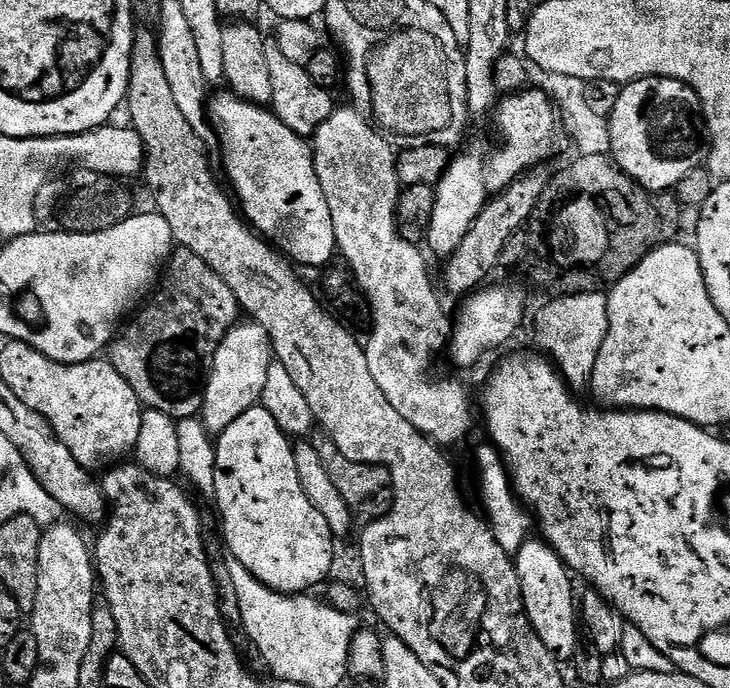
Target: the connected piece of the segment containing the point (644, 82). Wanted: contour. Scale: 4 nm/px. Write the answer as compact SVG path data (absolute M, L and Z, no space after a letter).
M647 76L621 87L609 124L610 156L615 167L653 194L675 189L706 156L706 125L698 94L674 78Z

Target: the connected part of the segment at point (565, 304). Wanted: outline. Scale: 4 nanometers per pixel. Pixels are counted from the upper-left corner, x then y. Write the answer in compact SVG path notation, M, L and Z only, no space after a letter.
M603 291L583 292L577 296L557 295L536 316L536 340L539 351L547 354L558 365L563 377L573 389L587 389L592 379L594 362L598 362L598 350L602 350L602 342L608 329L608 298Z

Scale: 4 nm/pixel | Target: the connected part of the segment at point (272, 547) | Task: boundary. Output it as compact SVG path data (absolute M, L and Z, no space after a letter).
M257 406L246 410L246 414L242 414L238 418L234 418L234 422L230 422L230 426L226 426L226 430L219 433L215 437L214 443L216 446L216 469L214 470L214 490L216 491L214 503L220 511L220 520L224 523L224 532L222 531L222 539L226 545L227 551L230 553L231 559L235 563L246 566L246 570L250 570L250 574L258 578L258 582L265 588L272 588L275 592L285 594L304 594L315 584L320 584L332 572L332 544L334 537L327 525L322 514L315 509L310 498L303 490L302 482L299 481L298 469L295 466L293 445L290 443L289 437L286 435L283 428L278 426L275 418L269 414L263 406Z

